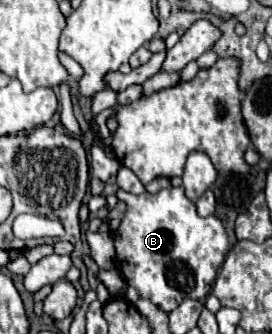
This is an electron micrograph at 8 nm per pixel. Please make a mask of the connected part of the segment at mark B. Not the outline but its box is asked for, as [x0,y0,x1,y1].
[114,187,228,313]

